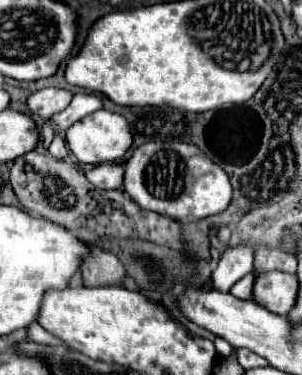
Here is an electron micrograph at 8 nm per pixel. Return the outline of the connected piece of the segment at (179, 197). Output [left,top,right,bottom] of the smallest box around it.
[124,140,232,220]

